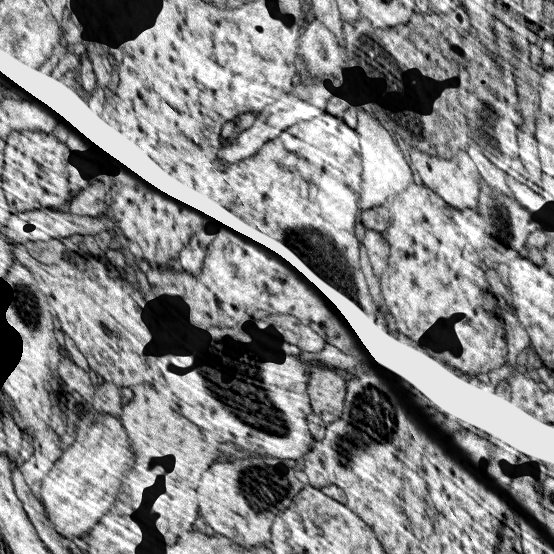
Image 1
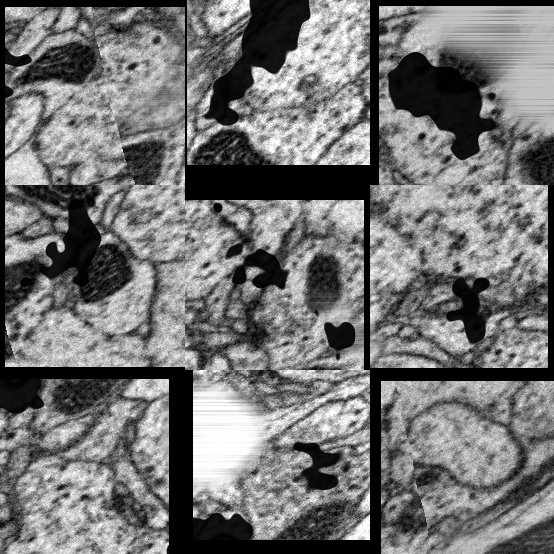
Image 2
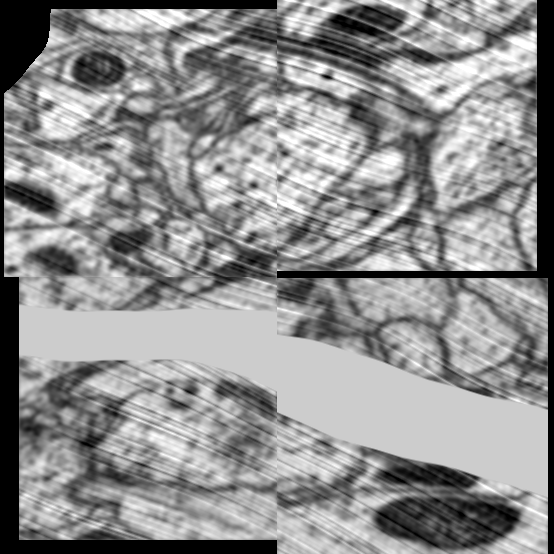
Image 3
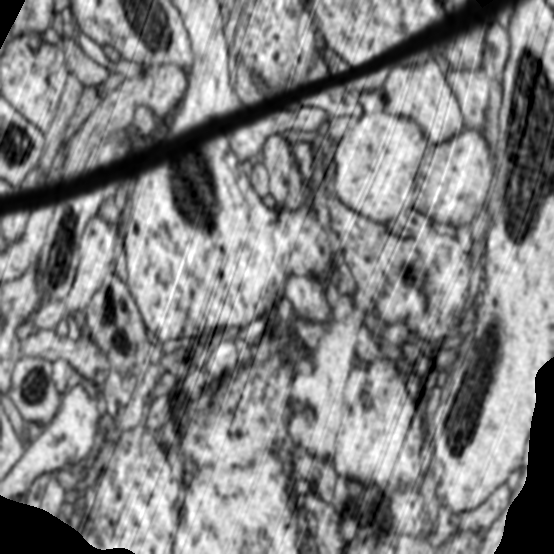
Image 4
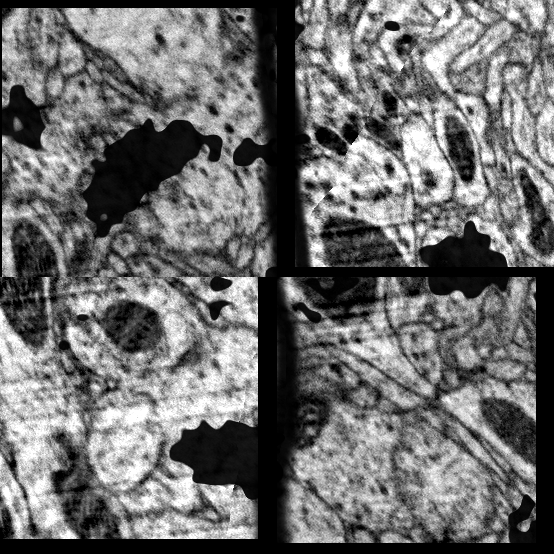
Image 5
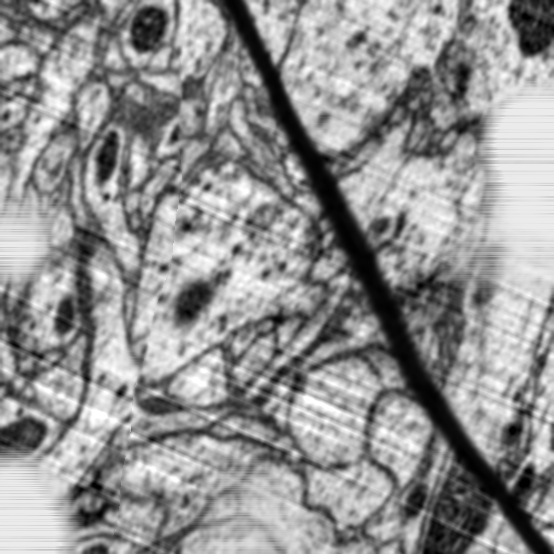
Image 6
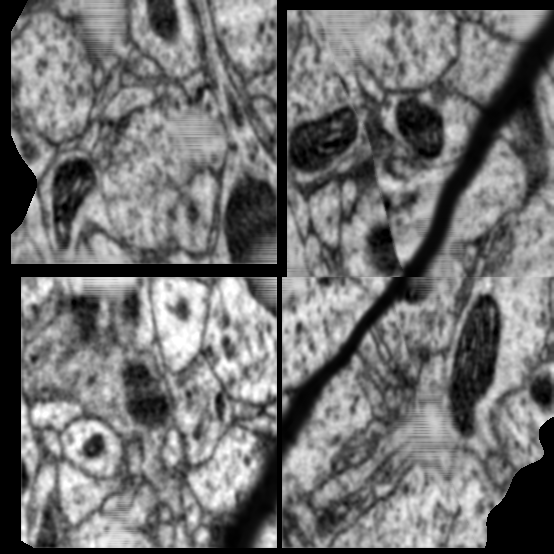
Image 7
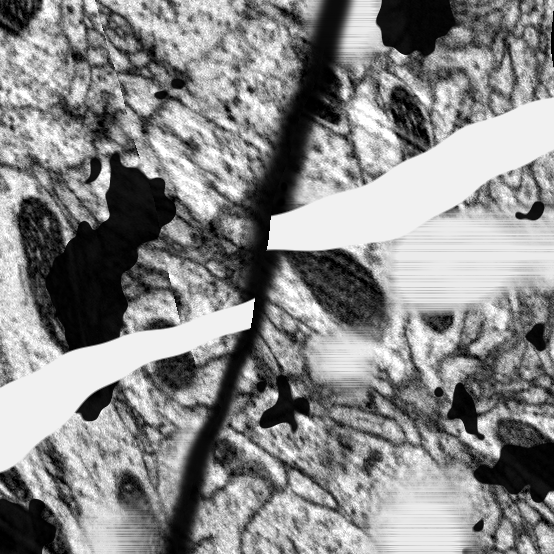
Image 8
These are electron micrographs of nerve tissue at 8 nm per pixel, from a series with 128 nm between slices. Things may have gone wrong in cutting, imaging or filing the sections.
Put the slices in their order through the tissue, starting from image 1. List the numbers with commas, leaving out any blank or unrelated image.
1, 2, 7, 5, 8, 4, 6, 3

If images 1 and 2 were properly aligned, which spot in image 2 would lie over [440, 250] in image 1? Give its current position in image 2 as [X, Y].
[83, 123]

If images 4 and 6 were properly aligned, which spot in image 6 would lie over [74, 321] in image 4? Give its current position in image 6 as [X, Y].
[157, 100]

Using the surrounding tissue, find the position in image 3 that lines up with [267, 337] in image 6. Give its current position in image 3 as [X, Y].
[325, 234]

